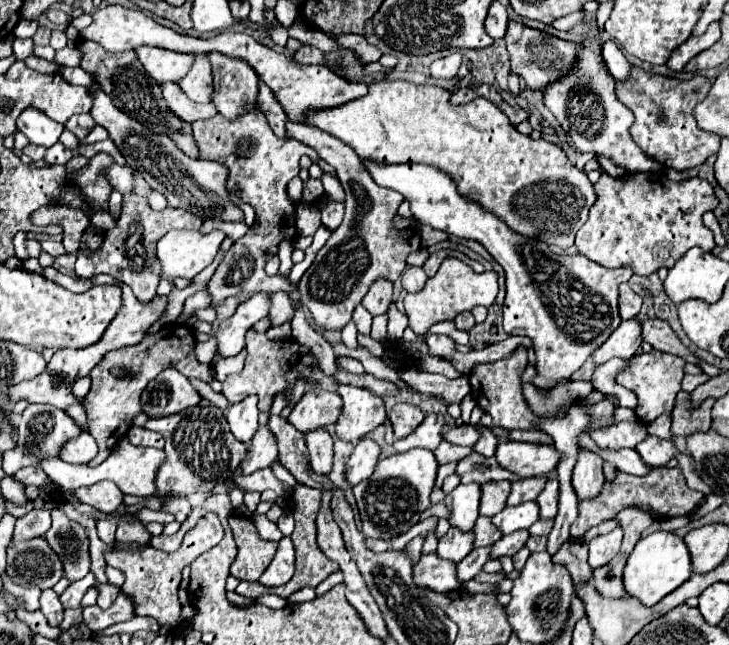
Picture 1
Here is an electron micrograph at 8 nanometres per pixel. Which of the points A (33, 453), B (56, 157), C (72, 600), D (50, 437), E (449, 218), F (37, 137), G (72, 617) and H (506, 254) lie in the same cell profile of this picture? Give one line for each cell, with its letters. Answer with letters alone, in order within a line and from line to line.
A D
B
C
E H
F
G

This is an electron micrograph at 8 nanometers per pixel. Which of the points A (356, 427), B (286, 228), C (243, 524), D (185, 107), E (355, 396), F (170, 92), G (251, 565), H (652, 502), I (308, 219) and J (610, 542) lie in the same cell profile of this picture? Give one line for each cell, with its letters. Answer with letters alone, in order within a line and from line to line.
A E
B
C G
D F
H
I
J

